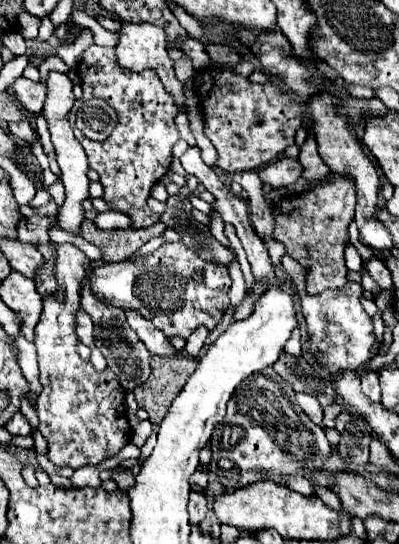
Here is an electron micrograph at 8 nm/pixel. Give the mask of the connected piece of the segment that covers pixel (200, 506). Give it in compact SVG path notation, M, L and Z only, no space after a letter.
M191 491L191 495L189 495L189 519L191 519L191 523L199 525L205 519L205 513L207 513L205 495L197 493L197 491Z

